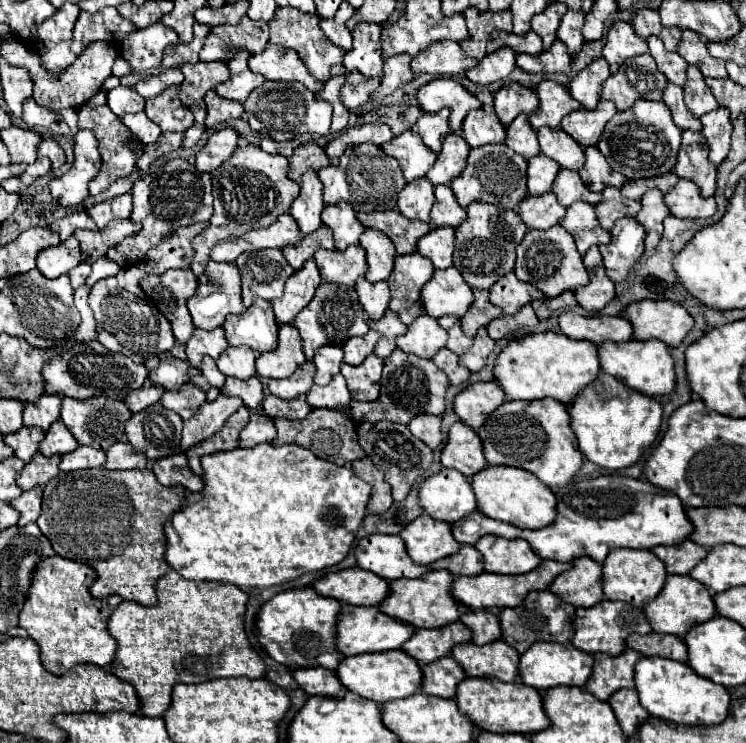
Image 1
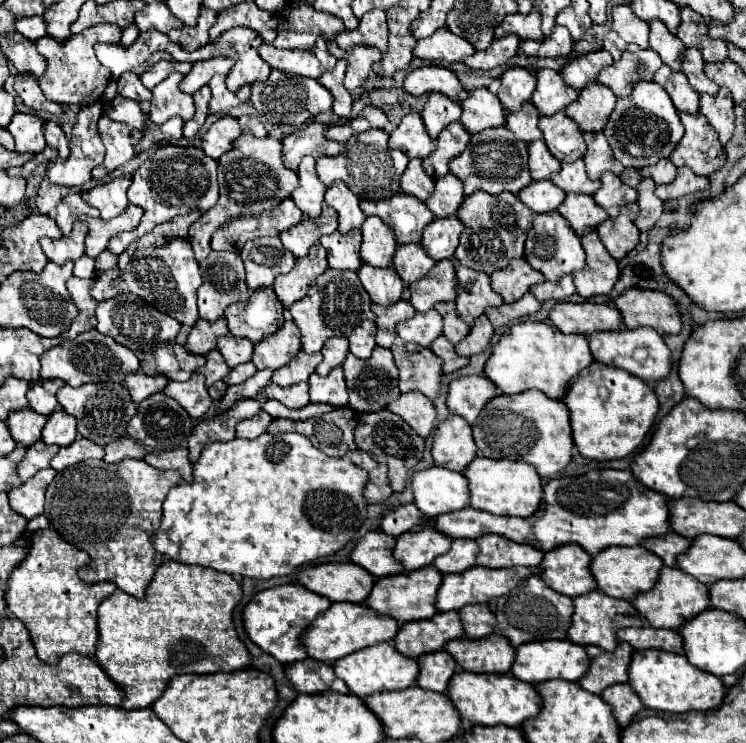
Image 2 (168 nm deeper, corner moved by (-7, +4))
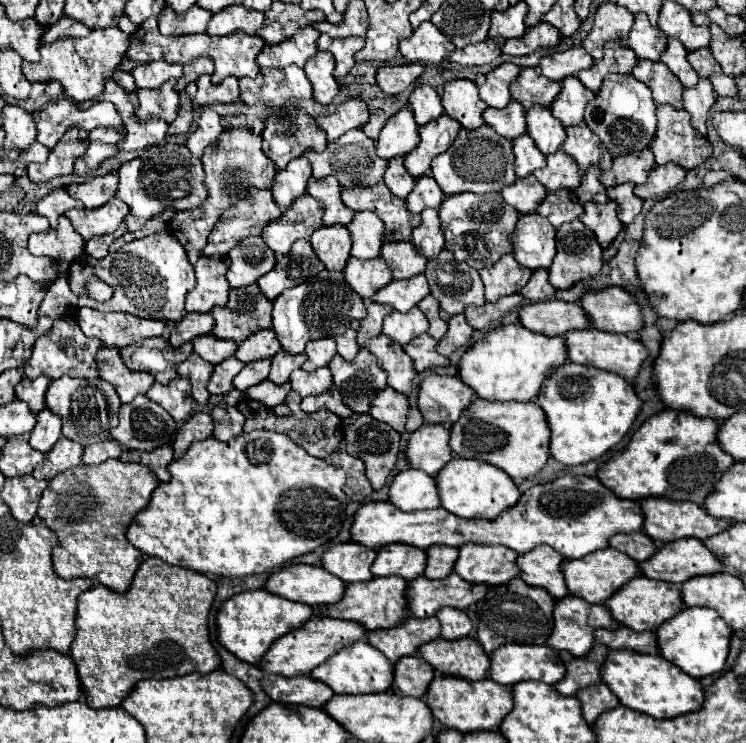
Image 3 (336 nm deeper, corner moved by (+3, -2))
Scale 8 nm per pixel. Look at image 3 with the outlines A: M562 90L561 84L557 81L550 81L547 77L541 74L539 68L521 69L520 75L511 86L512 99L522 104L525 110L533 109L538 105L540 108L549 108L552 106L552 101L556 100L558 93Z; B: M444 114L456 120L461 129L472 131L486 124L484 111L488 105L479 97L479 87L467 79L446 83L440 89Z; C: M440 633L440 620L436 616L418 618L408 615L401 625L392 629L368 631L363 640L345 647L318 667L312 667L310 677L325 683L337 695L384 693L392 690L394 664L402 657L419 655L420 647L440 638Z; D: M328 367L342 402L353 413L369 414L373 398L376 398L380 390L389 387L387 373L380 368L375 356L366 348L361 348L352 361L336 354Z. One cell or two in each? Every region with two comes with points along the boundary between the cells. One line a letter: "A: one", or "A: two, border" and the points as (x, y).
A: one
B: one
C: two, border (363, 639), (377, 648), (393, 664)
D: one

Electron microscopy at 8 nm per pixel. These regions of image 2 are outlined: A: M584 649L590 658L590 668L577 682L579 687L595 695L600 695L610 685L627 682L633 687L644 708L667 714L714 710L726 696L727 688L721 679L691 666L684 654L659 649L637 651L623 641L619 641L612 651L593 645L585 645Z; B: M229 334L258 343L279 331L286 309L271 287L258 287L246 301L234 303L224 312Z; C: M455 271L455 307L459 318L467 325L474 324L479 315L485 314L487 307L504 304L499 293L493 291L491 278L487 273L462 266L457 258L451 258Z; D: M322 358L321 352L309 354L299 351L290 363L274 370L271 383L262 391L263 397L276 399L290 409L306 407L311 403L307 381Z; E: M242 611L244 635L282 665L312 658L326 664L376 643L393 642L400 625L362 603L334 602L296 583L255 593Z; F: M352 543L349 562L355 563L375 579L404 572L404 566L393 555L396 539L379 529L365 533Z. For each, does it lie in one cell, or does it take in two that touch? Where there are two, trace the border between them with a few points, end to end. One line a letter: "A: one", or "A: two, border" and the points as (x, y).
A: two, border (633, 650), (627, 666), (627, 681)
B: one
C: one
D: two, border (271, 382), (276, 382), (281, 386), (291, 385), (294, 382), (306, 382)
E: two, border (331, 604), (309, 624), (300, 636), (300, 642), (305, 648), (308, 657)
F: one

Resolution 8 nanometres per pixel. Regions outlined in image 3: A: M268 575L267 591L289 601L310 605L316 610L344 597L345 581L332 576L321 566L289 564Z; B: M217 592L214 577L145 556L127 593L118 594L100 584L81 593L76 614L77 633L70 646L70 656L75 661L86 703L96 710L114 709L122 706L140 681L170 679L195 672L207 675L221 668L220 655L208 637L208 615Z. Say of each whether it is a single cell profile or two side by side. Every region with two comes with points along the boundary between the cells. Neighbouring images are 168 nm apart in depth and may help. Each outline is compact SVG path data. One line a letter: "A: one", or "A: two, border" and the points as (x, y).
A: one
B: one

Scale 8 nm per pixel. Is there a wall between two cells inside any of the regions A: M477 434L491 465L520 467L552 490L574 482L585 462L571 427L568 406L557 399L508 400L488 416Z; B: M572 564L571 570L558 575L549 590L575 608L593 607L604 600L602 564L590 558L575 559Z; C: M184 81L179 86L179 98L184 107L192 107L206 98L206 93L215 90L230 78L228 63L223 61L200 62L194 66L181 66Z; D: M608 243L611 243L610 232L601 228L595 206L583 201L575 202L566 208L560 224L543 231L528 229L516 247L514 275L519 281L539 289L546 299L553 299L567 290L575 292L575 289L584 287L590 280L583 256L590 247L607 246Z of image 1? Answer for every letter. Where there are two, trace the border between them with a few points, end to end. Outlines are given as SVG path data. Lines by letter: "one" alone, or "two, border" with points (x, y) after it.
A: one
B: one
C: one
D: two, border (560, 223), (571, 235), (576, 250), (582, 256)

